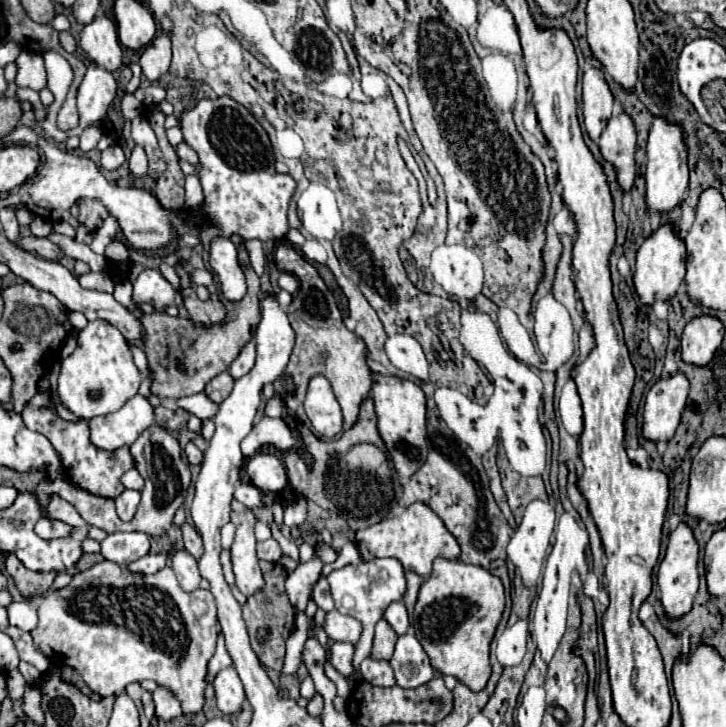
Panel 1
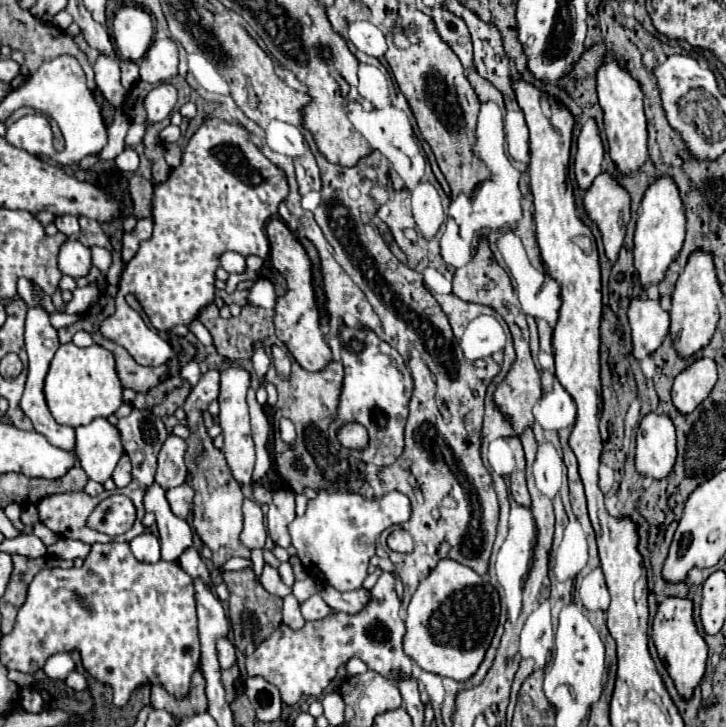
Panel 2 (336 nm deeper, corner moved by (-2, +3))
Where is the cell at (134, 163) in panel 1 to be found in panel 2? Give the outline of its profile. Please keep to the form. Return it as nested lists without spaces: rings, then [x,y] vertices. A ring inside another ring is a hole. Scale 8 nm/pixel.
[[[135,174],[129,180],[129,192],[133,198],[133,208],[137,218],[151,218],[151,198],[153,198],[153,182]]]

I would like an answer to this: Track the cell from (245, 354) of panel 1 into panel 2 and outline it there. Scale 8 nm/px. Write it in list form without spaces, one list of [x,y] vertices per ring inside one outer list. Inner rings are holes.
[[[229,366],[221,372],[221,394],[219,394],[219,426],[223,430],[225,446],[223,454],[227,458],[227,464],[235,476],[237,482],[241,484],[251,484],[251,474],[255,466],[255,444],[251,438],[251,426],[249,426],[249,408],[247,408],[247,390],[251,386],[251,374],[243,366]]]

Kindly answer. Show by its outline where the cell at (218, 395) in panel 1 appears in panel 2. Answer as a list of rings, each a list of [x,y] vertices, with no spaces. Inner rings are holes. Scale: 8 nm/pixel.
[[[209,370],[201,376],[199,384],[191,390],[189,398],[185,400],[185,412],[191,428],[191,438],[187,438],[187,454],[185,462],[187,468],[191,470],[193,476],[193,490],[195,490],[195,500],[193,500],[193,526],[199,534],[199,538],[213,550],[213,564],[215,568],[221,568],[229,558],[233,556],[243,556],[249,558],[251,550],[245,548],[239,540],[241,530],[243,530],[243,514],[241,514],[241,504],[243,504],[243,492],[237,480],[233,478],[227,460],[221,450],[217,450],[207,436],[207,430],[201,420],[201,412],[209,408],[213,400],[219,396],[219,370]]]

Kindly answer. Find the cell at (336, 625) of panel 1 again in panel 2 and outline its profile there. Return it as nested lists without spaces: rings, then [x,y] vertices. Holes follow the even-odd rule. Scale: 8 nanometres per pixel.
[[[313,594],[307,602],[301,604],[301,614],[305,620],[323,620],[329,614],[333,614],[333,608],[325,604],[325,600],[319,594]]]

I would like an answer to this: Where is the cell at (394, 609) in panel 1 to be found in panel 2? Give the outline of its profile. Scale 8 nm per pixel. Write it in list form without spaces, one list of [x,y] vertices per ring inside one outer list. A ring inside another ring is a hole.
[[[325,586],[319,594],[333,610],[347,612],[347,614],[361,612],[371,600],[371,590],[365,590],[365,588],[351,590],[351,592],[339,592],[339,590],[333,590],[333,586]]]

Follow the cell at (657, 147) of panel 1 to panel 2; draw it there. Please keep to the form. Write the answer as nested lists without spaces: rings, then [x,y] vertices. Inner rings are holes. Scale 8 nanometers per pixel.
[[[657,176],[641,202],[637,228],[635,228],[635,266],[643,286],[647,288],[651,282],[659,282],[669,268],[671,260],[679,254],[685,238],[685,202],[679,194],[679,186],[673,176]]]

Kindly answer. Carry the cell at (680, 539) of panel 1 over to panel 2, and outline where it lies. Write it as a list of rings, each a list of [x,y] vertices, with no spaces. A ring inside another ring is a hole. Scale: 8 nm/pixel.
[[[667,596],[663,602],[659,602],[651,636],[659,652],[659,658],[665,662],[671,678],[675,680],[679,694],[683,698],[691,698],[693,688],[705,674],[705,662],[707,662],[707,642],[695,626],[693,602],[689,598],[677,598],[677,596]]]

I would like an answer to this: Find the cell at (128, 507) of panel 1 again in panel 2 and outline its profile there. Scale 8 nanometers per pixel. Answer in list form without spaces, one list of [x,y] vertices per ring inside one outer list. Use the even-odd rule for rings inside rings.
[[[123,456],[121,460],[119,460],[119,464],[117,464],[117,468],[115,468],[115,472],[113,472],[113,482],[115,482],[115,486],[117,488],[125,488],[125,486],[129,486],[131,484],[131,462],[129,462],[129,458],[127,456]]]

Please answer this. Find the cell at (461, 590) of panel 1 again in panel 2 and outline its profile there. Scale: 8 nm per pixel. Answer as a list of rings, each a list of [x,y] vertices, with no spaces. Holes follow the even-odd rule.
[[[445,558],[431,570],[431,574],[425,580],[421,580],[417,592],[411,598],[405,618],[407,632],[403,638],[403,650],[421,670],[465,682],[479,670],[485,652],[493,640],[497,622],[499,622],[499,594],[489,584],[489,580],[479,576],[473,568],[465,564]]]

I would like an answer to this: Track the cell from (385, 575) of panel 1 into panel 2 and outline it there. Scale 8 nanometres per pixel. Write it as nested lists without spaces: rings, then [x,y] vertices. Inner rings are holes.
[[[319,490],[319,496],[315,500],[309,500],[307,512],[289,524],[289,534],[293,534],[297,556],[311,578],[317,578],[323,586],[333,586],[341,592],[349,592],[363,586],[363,580],[367,578],[369,558],[375,554],[377,536],[385,528],[405,522],[409,514],[409,498],[405,498],[401,492],[365,500],[359,494]]]

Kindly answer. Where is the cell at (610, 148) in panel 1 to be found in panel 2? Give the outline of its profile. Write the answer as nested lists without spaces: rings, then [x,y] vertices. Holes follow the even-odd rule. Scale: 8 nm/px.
[[[601,172],[587,188],[583,204],[587,214],[597,222],[609,260],[613,262],[625,238],[629,222],[629,192],[609,174]]]

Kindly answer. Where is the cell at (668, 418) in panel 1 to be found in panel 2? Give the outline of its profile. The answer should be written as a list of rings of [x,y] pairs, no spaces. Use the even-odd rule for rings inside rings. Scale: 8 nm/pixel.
[[[649,412],[637,430],[635,466],[639,474],[665,478],[675,464],[675,426],[667,414]]]

